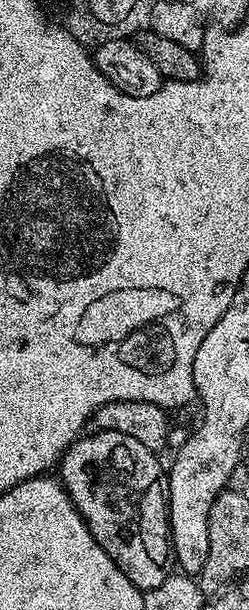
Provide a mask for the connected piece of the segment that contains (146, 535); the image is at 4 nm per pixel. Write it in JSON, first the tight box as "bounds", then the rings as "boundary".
{"bounds":[58,430,174,592],"boundary":[[[104,430],[85,433],[76,439],[76,443],[69,450],[64,451],[64,457],[58,463],[58,477],[64,486],[64,491],[78,508],[84,518],[84,523],[90,528],[94,540],[103,548],[110,560],[118,564],[118,568],[133,582],[140,591],[145,592],[156,588],[166,580],[174,566],[174,551],[172,548],[172,530],[168,527],[168,510],[96,510],[96,464],[102,464],[106,458],[116,456],[122,448],[140,448],[138,440],[122,432],[110,431],[110,436],[104,436]]]}

